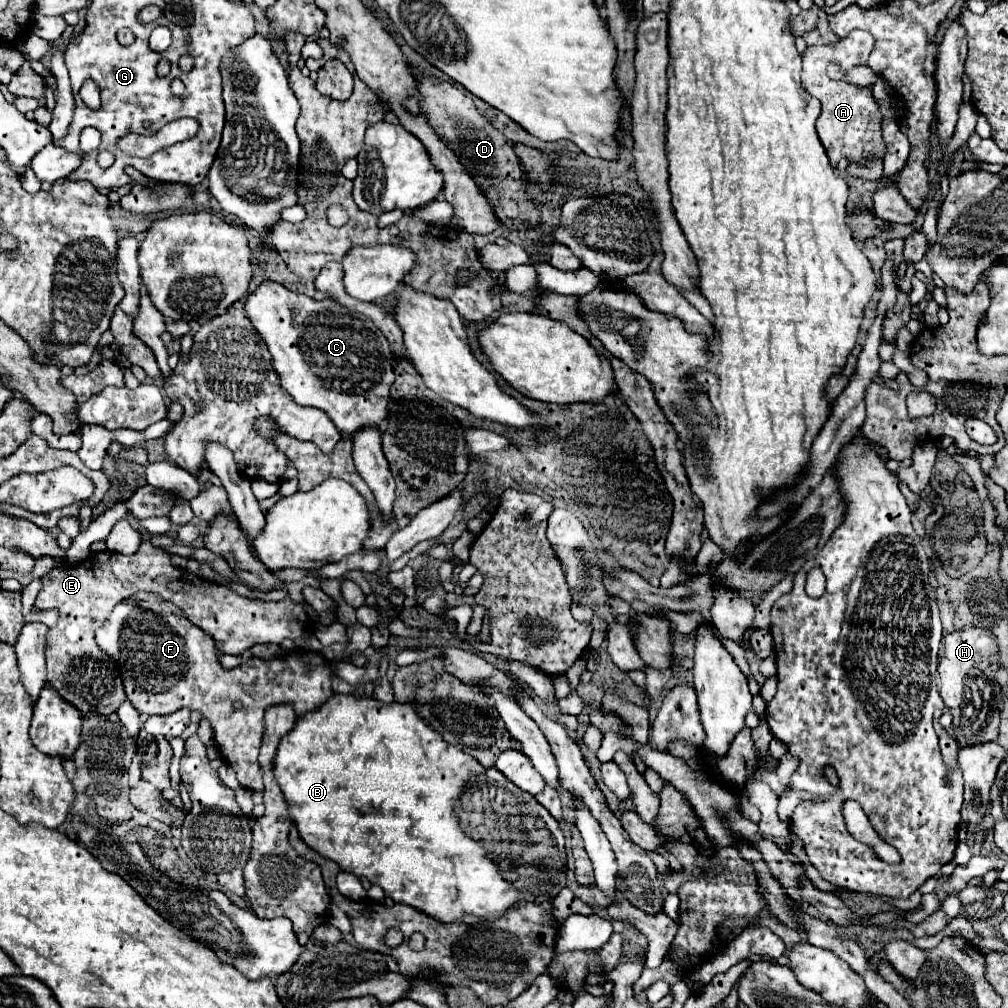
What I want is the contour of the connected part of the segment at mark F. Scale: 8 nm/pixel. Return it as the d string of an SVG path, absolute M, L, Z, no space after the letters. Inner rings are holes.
M123 600L113 608L113 612L107 616L105 624L97 630L97 636L95 636L99 648L119 662L123 686L125 686L129 702L137 708L137 712L151 714L151 716L153 714L171 714L185 706L189 710L201 712L203 718L207 718L211 722L211 726L215 730L215 744L217 744L221 756L225 758L225 762L237 772L239 784L249 790L263 792L265 786L263 786L257 756L259 756L261 738L265 732L265 724L263 724L265 710L269 706L277 706L277 704L291 704L297 710L297 718L301 718L307 712L321 708L327 702L327 698L333 696L333 688L331 688L333 668L331 668L331 664L325 660L325 666L323 666L323 658L319 654L311 652L309 660L307 660L303 654L295 652L295 654L287 654L287 656L277 656L273 660L251 658L241 668L223 670L219 664L219 654L215 654L215 644L211 642L211 638L207 638L207 634L203 634L201 630L195 630L195 626L191 626L191 622L187 622L187 618L183 618L179 608L167 606L167 602L161 602L159 608L163 612L155 614L151 610L137 608L137 606L129 604L127 600ZM235 700L243 702L241 710L233 708Z

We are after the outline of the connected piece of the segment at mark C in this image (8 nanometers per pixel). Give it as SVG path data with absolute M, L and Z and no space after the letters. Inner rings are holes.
M263 282L245 304L245 312L251 318L255 330L265 338L273 358L273 368L281 378L281 386L301 406L313 406L323 410L341 434L355 434L363 428L375 426L387 418L389 388L395 380L393 352L385 334L363 314L351 312L337 300L313 300L305 294L287 290L277 282Z

